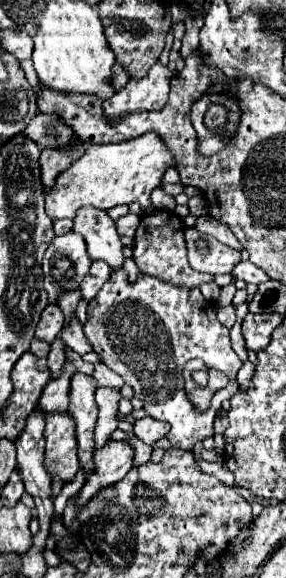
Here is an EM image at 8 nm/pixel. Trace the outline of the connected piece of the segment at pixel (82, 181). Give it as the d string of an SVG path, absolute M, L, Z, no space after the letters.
M146 132L138 138L132 138L130 142L118 142L118 144L86 144L86 154L82 158L78 158L68 170L64 170L58 178L54 188L46 194L46 214L54 220L54 218L74 218L76 210L80 206L94 206L100 210L110 210L114 206L120 204L132 204L138 202L142 207L141 214L152 212L152 204L150 204L150 194L154 188L158 188L162 184L164 172L168 168L176 166L176 158L174 154L164 146L162 138L154 132Z

